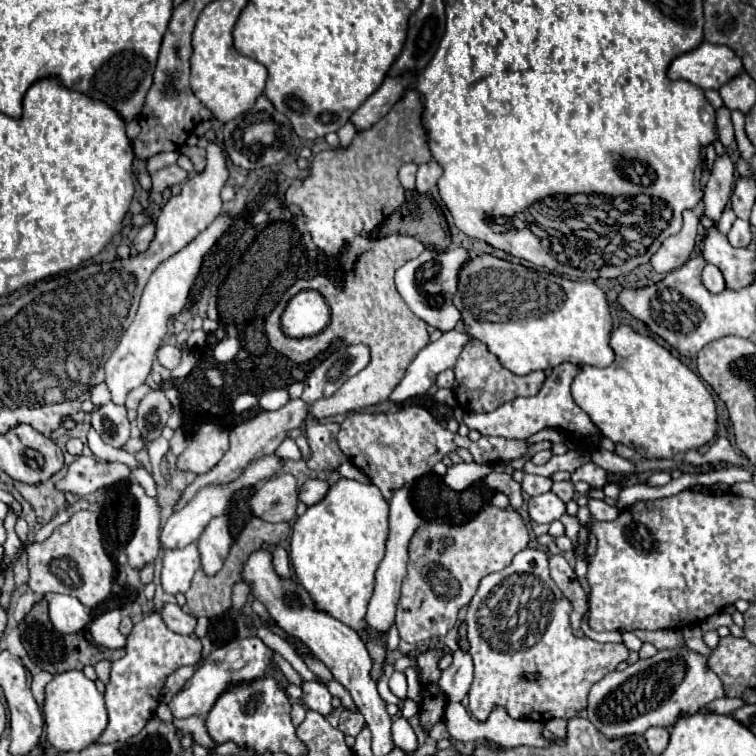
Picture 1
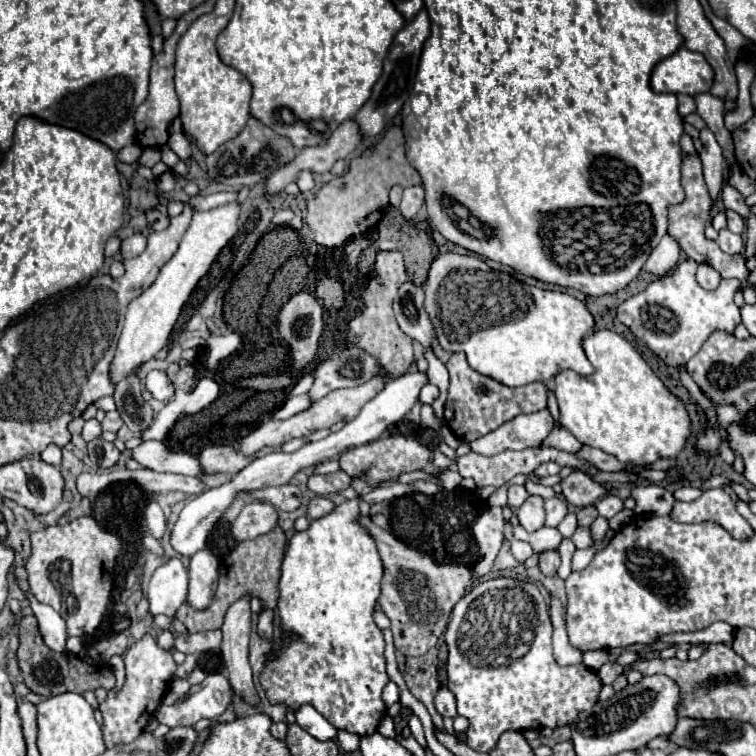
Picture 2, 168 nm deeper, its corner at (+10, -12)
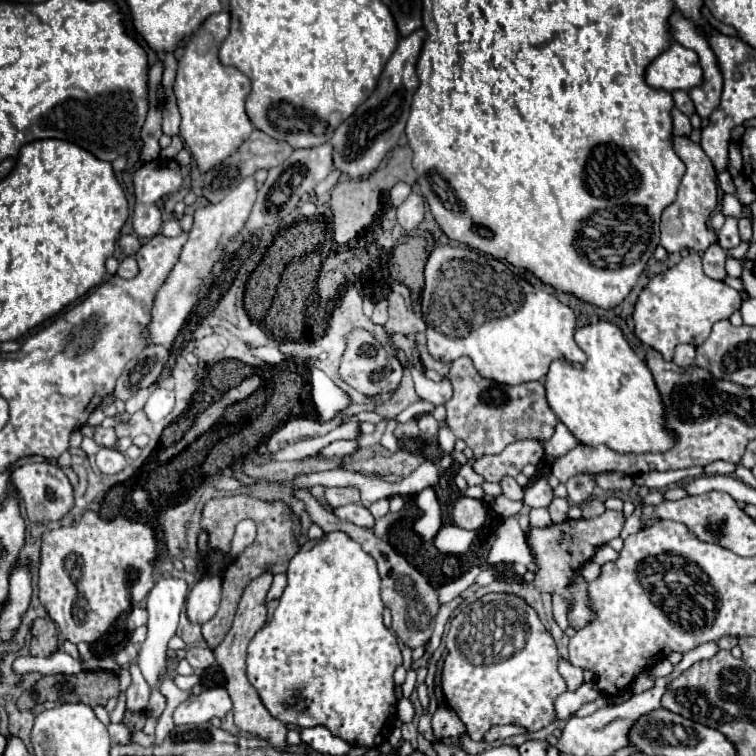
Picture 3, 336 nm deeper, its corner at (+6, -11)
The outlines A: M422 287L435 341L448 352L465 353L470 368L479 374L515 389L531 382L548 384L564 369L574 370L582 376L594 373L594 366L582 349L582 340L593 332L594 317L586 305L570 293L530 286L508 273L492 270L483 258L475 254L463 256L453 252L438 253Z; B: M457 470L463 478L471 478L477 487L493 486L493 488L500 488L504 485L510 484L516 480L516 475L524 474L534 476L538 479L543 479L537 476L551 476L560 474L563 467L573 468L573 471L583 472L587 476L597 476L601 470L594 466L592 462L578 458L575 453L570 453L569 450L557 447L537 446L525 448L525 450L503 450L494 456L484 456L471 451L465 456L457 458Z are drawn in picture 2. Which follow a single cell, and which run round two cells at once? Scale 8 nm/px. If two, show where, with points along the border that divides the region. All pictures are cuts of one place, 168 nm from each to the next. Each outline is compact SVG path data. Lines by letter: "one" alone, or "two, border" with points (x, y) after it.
A: one
B: two, border (562, 467), (554, 461), (546, 461), (532, 473), (533, 475)

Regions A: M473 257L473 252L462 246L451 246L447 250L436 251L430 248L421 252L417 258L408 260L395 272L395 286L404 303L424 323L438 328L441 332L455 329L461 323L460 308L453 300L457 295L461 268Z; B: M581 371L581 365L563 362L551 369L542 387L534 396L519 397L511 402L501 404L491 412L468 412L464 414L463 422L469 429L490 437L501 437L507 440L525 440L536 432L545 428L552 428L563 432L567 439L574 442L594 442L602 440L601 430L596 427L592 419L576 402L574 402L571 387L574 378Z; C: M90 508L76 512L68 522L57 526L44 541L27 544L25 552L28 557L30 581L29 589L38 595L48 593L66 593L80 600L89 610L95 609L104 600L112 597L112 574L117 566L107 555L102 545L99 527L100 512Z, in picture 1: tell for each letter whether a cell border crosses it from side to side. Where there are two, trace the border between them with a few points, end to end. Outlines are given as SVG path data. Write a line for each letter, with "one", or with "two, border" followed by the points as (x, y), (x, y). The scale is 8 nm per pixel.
A: one
B: one
C: one

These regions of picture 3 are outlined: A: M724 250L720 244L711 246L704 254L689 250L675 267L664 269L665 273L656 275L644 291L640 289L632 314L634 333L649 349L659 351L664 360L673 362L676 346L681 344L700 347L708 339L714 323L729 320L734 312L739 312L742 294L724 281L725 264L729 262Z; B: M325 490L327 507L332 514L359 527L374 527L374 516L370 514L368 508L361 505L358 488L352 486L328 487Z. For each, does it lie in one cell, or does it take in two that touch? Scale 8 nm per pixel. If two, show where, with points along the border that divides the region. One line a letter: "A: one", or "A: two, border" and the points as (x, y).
A: two, border (701, 254), (700, 261), (703, 271), (711, 278), (723, 281)
B: two, border (360, 504), (349, 503), (330, 509)

